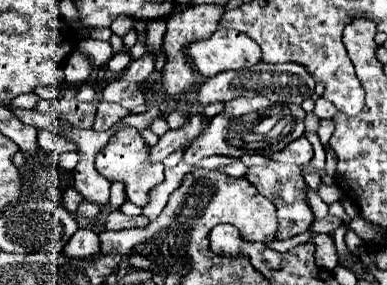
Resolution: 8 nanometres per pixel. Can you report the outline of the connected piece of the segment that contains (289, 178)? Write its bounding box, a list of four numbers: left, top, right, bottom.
[244,162,314,240]

